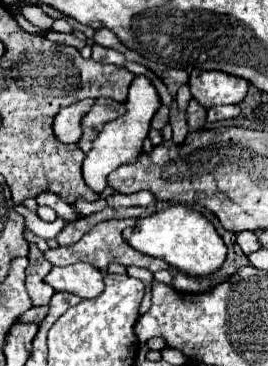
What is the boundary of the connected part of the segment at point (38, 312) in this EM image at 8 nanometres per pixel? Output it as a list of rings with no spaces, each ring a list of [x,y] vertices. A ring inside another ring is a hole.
[[[33,306],[31,310],[27,310],[23,316],[21,316],[21,320],[23,322],[37,322],[37,324],[41,324],[41,320],[45,318],[45,314],[47,314],[47,306]]]

